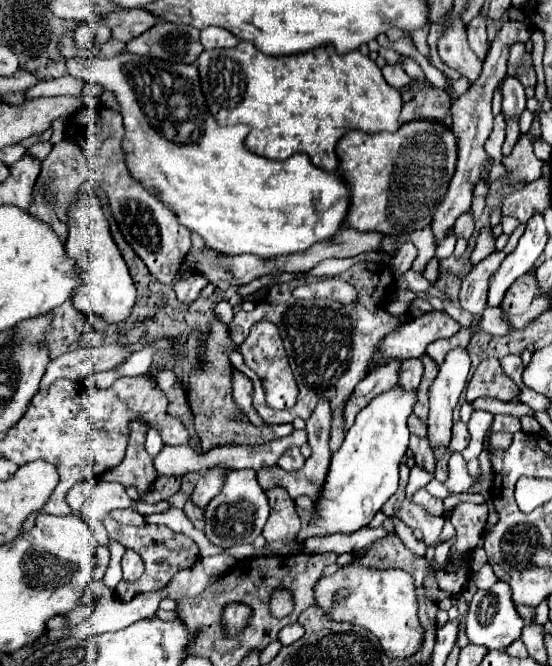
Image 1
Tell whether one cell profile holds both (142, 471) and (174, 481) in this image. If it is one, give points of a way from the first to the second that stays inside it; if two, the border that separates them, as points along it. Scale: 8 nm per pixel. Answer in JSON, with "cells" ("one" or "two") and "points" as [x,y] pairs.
{"cells":"two","points":[[141,498],[145,496],[145,493],[150,492],[152,486],[155,484],[156,478],[158,478],[159,475]]}

